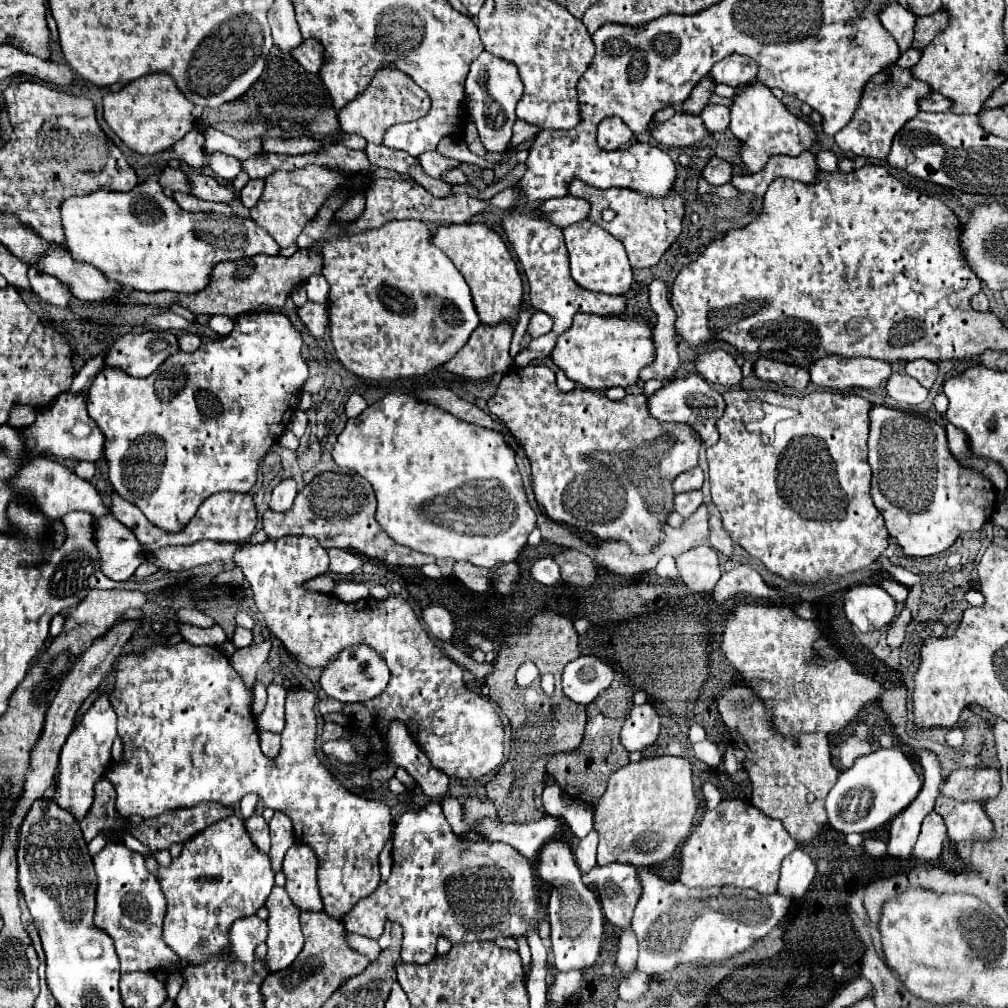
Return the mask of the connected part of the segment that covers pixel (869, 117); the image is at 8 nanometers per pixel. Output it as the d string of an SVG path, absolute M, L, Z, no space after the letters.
M892 65L892 69L884 69L882 73L878 73L878 77L872 77L862 93L860 99L860 107L854 115L854 119L850 121L850 125L846 125L846 129L842 129L840 133L834 135L838 147L842 151L850 151L854 155L860 157L872 157L872 159L886 159L886 155L890 153L890 143L894 139L894 135L898 133L898 129L902 129L902 125L912 119L920 109L918 109L918 101L930 91L930 87L918 79L912 77L910 69L898 69L896 65Z

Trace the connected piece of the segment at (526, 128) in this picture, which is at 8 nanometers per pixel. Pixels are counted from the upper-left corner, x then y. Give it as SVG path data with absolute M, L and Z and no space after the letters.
M516 121L514 123L514 137L512 137L512 145L516 147L516 145L520 145L520 143L524 143L526 139L530 139L530 137L534 137L536 135L536 127L532 127L532 125L528 125L528 123L524 123L524 121Z

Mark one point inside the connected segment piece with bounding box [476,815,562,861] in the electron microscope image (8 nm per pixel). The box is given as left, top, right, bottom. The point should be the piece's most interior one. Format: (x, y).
(528, 838)

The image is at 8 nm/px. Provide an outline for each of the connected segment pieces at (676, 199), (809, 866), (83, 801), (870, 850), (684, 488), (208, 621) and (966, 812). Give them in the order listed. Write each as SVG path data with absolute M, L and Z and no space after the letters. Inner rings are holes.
M574 179L570 183L570 195L574 197L582 197L586 201L590 201L592 211L588 215L588 219L596 225L600 225L604 231L608 231L610 235L614 235L618 241L622 241L622 245L626 247L628 259L632 269L644 269L644 267L654 267L662 255L666 253L666 249L678 239L680 231L682 231L682 219L684 219L684 205L686 199L672 189L666 197L648 197L644 193L632 191L632 189L618 189L618 187L610 187L610 189L594 189L578 179ZM604 209L612 209L616 211L616 219L606 223L602 219L602 211Z
M794 849L780 867L780 881L778 881L778 893L784 897L802 897L812 879L816 875L816 863L814 859L802 851L802 849Z
M100 695L92 707L84 713L82 723L70 733L58 763L58 775L54 783L52 801L62 809L70 811L78 821L86 817L94 801L94 783L106 773L106 767L112 759L112 741L116 737L116 713L108 701L108 695Z
M864 839L864 849L870 857L884 857L886 855L886 843L880 839Z
M694 467L674 479L674 493L688 493L694 489L702 489L702 481L704 481L702 469Z
M180 609L176 612L176 615L180 621L197 627L210 628L216 625L214 619L195 609Z
M938 795L934 811L944 817L948 837L954 843L972 843L978 839L990 839L994 835L992 821L976 801L956 801Z

